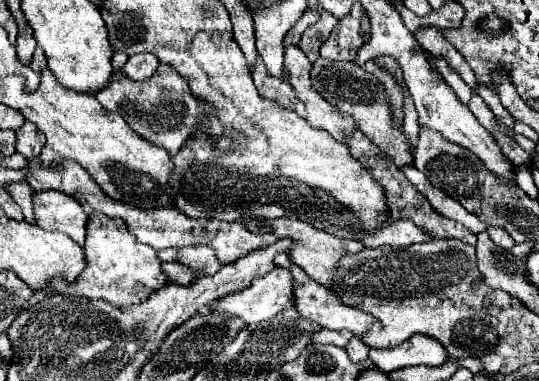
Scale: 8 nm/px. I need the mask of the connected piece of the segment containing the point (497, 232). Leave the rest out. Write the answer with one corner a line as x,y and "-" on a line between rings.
487,228
487,234
491,236
491,240
493,240
497,246
501,246
501,248
505,248
505,250
509,250
509,248
515,246
513,238
511,238
509,234
505,234
505,230
501,230
501,228

